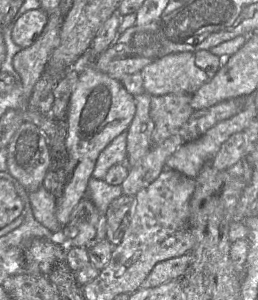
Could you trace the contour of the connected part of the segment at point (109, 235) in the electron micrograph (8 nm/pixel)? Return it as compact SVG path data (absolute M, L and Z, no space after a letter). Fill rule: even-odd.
M121 195L108 206L106 218L106 239L113 245L118 245L129 225L134 212L135 197Z

